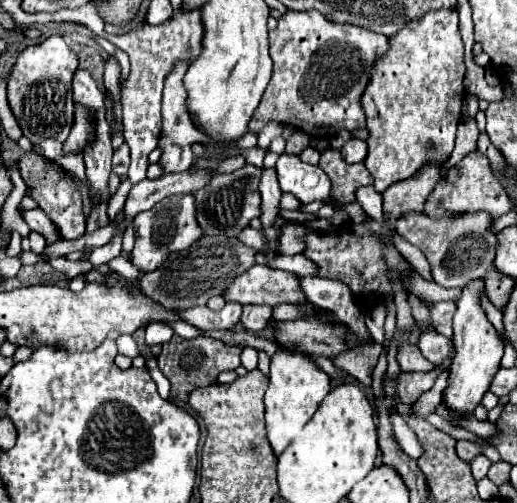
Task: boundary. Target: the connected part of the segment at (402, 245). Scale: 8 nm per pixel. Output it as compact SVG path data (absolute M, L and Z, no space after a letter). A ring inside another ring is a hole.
M393 234L393 244L414 269L426 280L432 281L430 265L419 248L409 244L399 234Z

